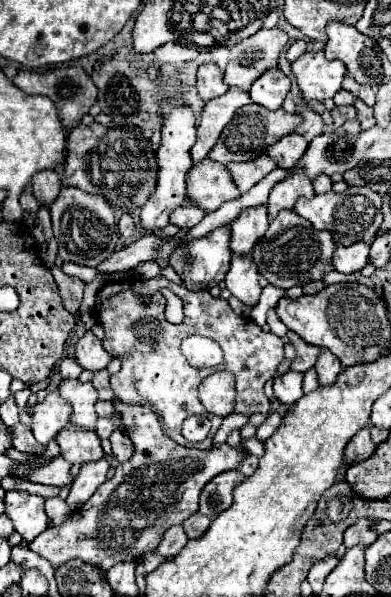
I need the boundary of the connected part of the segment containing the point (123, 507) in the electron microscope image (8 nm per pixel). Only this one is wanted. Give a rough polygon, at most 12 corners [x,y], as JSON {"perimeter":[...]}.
{"perimeter":[[118,401],[134,455],[78,511],[28,545],[60,567],[108,571],[154,551],[198,511],[244,447],[164,435]]}

